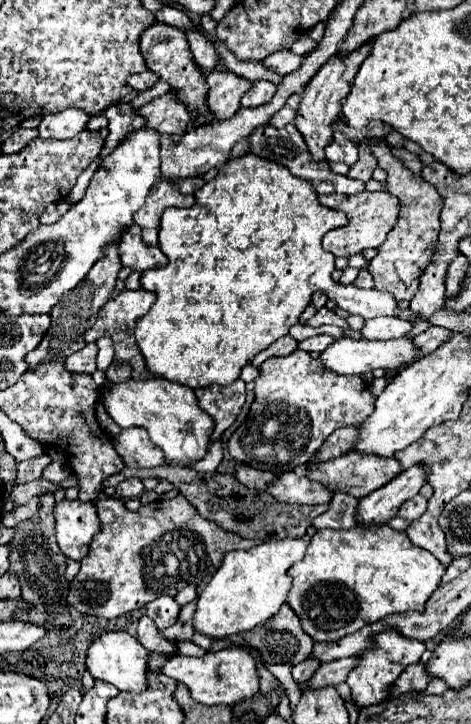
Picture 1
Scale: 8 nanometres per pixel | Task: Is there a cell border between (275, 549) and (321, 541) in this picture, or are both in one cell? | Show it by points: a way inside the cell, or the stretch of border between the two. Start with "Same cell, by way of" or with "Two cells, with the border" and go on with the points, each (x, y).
Two cells, with the border (286, 603), (292, 587), (292, 578), (288, 576), (288, 570), (296, 562), (304, 558), (311, 538)

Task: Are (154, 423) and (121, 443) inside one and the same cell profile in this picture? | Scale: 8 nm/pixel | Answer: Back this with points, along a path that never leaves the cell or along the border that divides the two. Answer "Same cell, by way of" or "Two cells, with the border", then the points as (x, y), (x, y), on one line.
Two cells, with the border (123, 429), (131, 427), (145, 428), (145, 431), (148, 431), (149, 439), (164, 453), (164, 465)

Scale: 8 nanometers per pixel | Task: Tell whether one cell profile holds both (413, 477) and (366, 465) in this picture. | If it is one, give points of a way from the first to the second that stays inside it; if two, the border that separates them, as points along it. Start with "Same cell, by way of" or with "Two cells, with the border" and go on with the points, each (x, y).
Two cells, with the border (360, 499), (382, 488), (384, 484), (393, 480), (403, 470)

